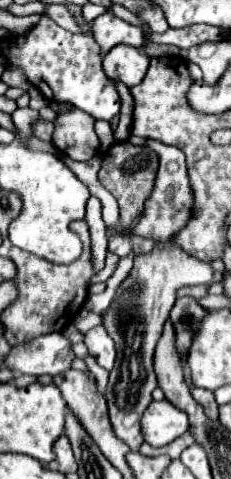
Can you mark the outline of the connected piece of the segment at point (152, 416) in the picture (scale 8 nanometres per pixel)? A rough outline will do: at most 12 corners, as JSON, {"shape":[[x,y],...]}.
{"shape":[[153,401],[141,417],[151,447],[163,447],[189,429],[187,413]]}

